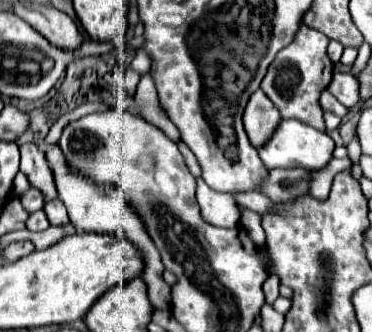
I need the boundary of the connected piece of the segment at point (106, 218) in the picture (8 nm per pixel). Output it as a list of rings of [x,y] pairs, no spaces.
[[[44,145],[44,153],[46,153],[46,161],[52,167],[54,173],[54,183],[58,189],[58,197],[64,201],[70,221],[82,229],[82,231],[98,231],[98,233],[120,233],[126,239],[130,239],[130,243],[134,243],[142,255],[144,261],[144,269],[142,269],[142,279],[148,285],[148,299],[156,309],[170,309],[170,285],[166,285],[162,281],[162,261],[158,255],[158,249],[154,247],[154,241],[150,239],[150,235],[146,235],[146,227],[142,227],[142,217],[138,213],[134,213],[134,207],[130,201],[124,199],[122,191],[118,187],[98,187],[98,183],[90,183],[90,179],[82,179],[82,175],[78,175],[78,171],[70,171],[70,167],[66,167],[66,159],[62,159],[62,149],[60,145]]]

